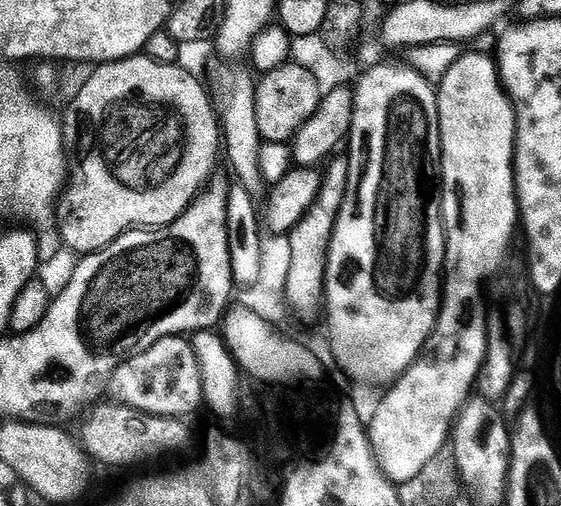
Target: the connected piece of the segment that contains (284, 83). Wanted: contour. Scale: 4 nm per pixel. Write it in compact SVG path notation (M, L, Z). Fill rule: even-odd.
M289 62L270 70L259 77L256 84L256 109L258 110L258 130L261 141L288 144L295 141L302 126L320 108L322 95L318 78L299 62Z

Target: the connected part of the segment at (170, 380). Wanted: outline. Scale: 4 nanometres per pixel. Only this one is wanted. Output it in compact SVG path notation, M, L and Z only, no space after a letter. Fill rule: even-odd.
M167 336L162 342L154 342L150 350L138 354L138 358L130 358L118 368L112 376L110 385L111 395L116 395L121 405L125 408L133 408L139 412L145 412L151 416L171 416L173 418L190 418L190 410L198 406L198 396L203 396L202 374L199 370L198 358L191 343L184 336Z

